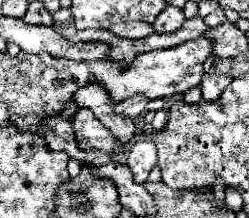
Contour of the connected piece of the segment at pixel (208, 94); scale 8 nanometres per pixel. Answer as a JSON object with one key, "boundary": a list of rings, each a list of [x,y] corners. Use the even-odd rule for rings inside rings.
{"boundary":[[[204,74],[204,76],[202,76],[202,84],[200,84],[204,100],[214,102],[214,100],[216,100],[216,98],[218,98],[218,96],[224,92],[224,88],[226,88],[230,82],[232,82],[232,78],[230,78],[230,76]]]}

